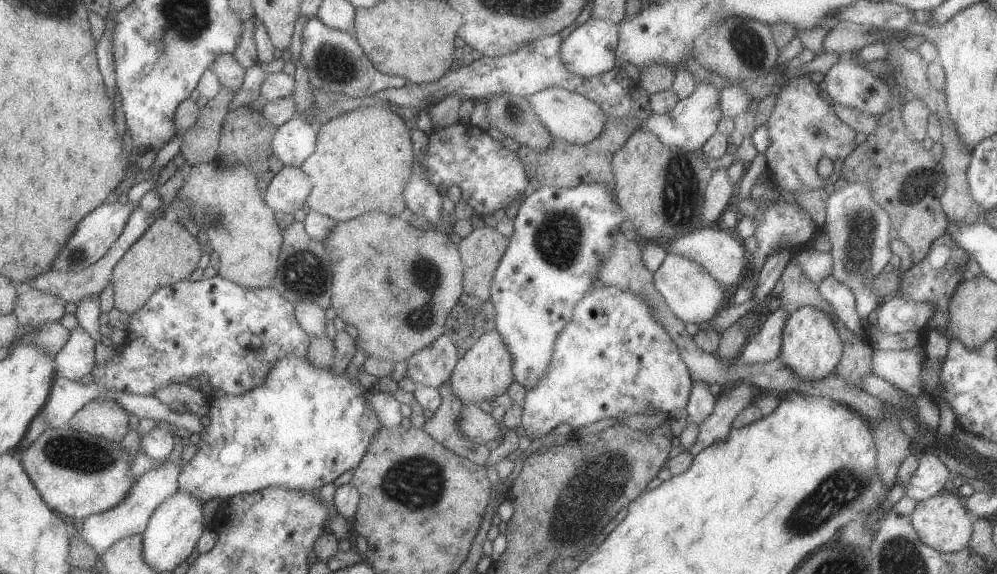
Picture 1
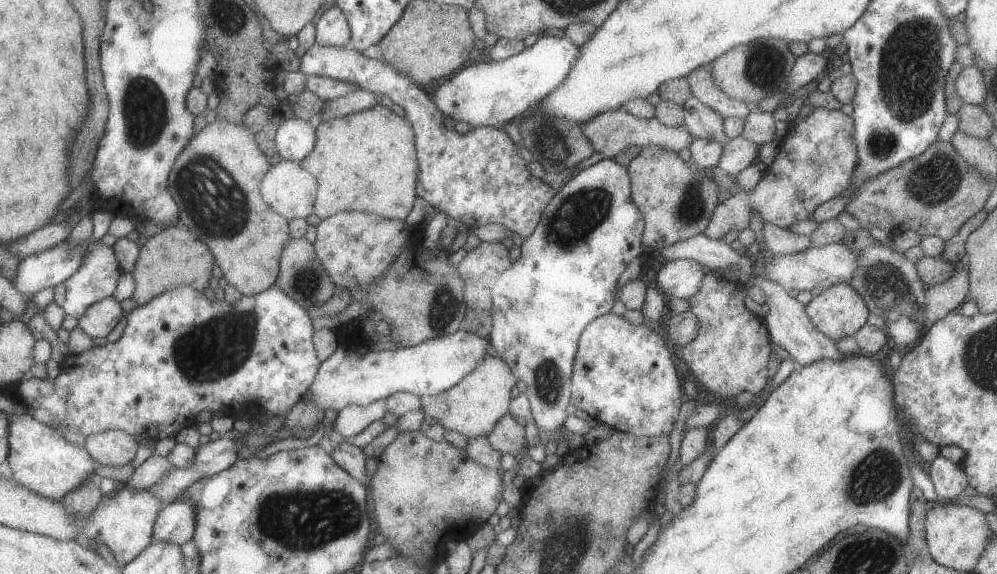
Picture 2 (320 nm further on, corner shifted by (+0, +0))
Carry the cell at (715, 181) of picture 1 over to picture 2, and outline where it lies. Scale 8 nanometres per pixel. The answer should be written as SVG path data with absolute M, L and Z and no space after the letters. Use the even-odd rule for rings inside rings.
M743 136L729 138L722 146L719 157L719 168L728 175L736 176L743 168L749 167L757 161L759 146Z

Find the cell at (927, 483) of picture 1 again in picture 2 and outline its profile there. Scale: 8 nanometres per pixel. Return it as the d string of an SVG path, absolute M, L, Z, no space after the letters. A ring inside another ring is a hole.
M939 456L930 464L928 477L939 500L963 494L963 489L968 485L963 465Z

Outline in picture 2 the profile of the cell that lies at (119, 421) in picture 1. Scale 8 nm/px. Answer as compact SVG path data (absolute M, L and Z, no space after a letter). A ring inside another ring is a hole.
M111 429L88 435L85 447L99 465L119 467L134 460L137 441L124 430Z

